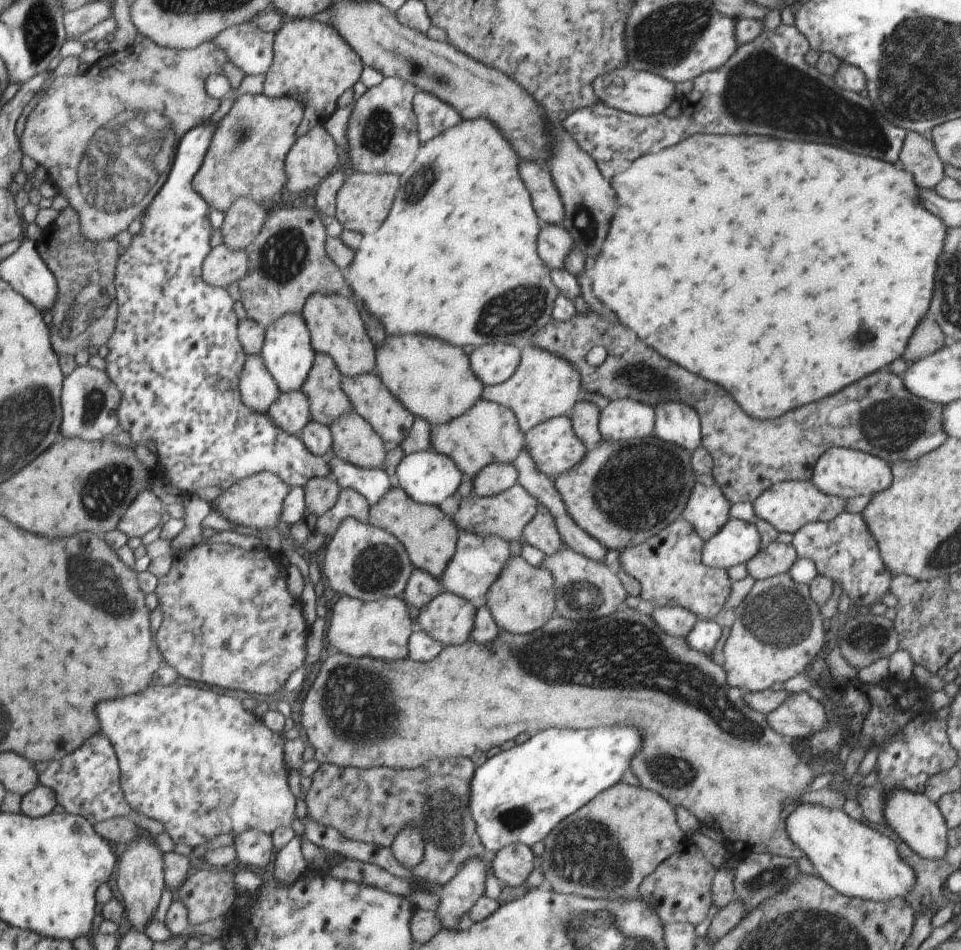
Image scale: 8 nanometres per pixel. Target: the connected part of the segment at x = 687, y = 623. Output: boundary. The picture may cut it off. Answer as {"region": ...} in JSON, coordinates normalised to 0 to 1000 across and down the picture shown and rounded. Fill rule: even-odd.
{"region":[[[700,637],[680,640],[676,649],[692,667],[709,672],[712,672],[726,654],[720,644]]]}

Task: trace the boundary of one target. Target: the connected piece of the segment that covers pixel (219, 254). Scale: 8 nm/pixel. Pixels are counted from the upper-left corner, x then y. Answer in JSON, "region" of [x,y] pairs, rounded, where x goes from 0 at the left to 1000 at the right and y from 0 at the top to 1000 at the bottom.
{"region":[[[236,258],[222,260],[212,276],[212,294],[223,302],[249,297],[261,282],[258,264],[240,263]]]}

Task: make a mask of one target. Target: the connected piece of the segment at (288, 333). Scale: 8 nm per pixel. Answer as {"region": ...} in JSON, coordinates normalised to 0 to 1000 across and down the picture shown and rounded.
{"region":[[[301,329],[279,343],[272,373],[274,373],[284,398],[287,398],[292,413],[300,414],[311,409],[314,411],[314,406],[322,398],[322,393],[325,392],[330,373],[316,332]]]}

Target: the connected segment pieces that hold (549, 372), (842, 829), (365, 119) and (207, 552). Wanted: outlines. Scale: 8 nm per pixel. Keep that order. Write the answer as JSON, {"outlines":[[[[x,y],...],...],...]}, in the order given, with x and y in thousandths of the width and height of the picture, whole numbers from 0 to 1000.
{"outlines":[[[[548,362],[541,367],[541,383],[537,392],[534,393],[528,401],[520,402],[516,405],[504,406],[502,418],[505,419],[505,421],[516,423],[533,432],[534,436],[537,437],[542,455],[546,456],[565,443],[569,443],[575,439],[590,437],[590,434],[592,434],[594,429],[598,429],[596,425],[598,425],[598,421],[600,421],[600,415],[602,415],[601,389],[586,376],[578,372],[572,372],[563,365]]],[[[831,845],[816,863],[816,872],[823,886],[844,908],[845,918],[876,942],[906,946],[907,949],[922,948],[931,944],[941,945],[941,941],[951,929],[951,918],[935,903],[929,884],[908,872],[902,872],[896,864],[886,863],[875,851],[856,849],[850,845]]],[[[398,81],[390,91],[381,93],[370,105],[362,135],[362,162],[369,181],[416,184],[433,166],[437,146],[432,137],[433,122],[428,116],[430,99],[432,93],[429,87],[413,81]]],[[[213,572],[203,574],[201,577],[180,585],[180,593],[175,604],[165,609],[161,620],[165,636],[171,642],[171,652],[163,666],[163,678],[171,688],[173,699],[179,701],[188,717],[204,716],[216,722],[228,722],[236,726],[254,726],[261,731],[276,731],[276,733],[288,734],[290,726],[298,722],[298,718],[305,707],[317,702],[319,695],[319,669],[322,658],[315,648],[314,629],[309,629],[301,621],[301,603],[288,587],[287,583],[278,579],[263,578],[258,580],[237,572]]]]}

